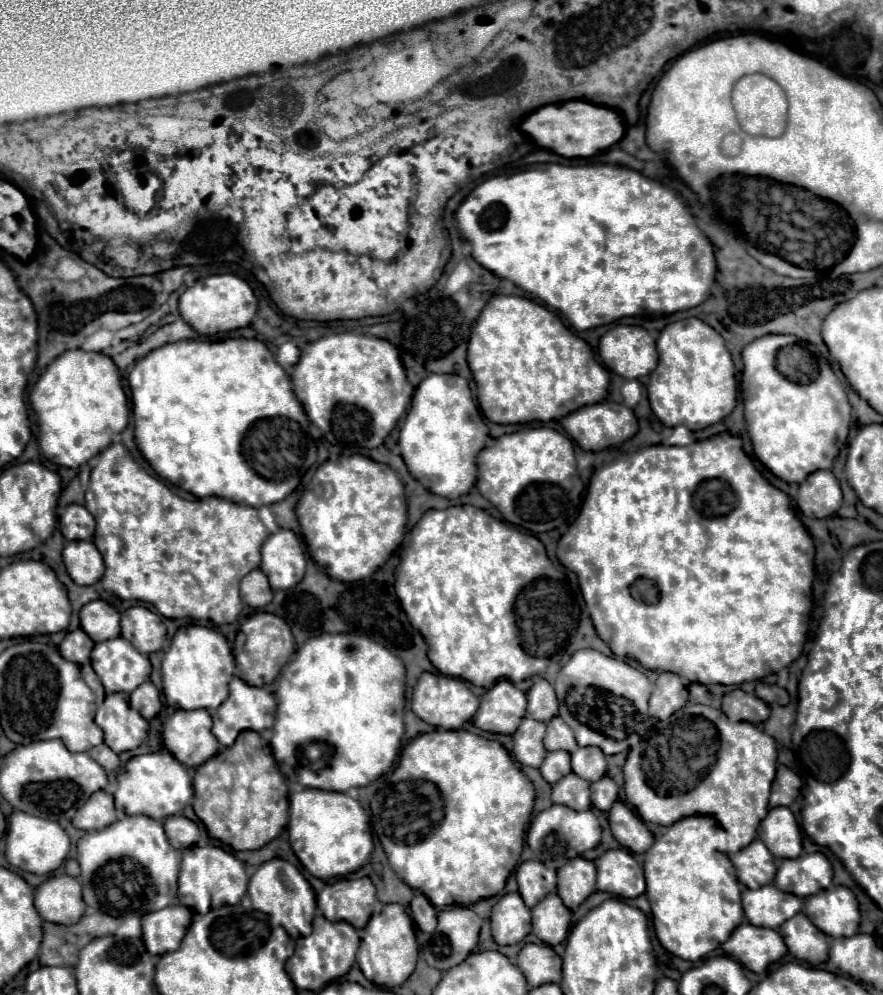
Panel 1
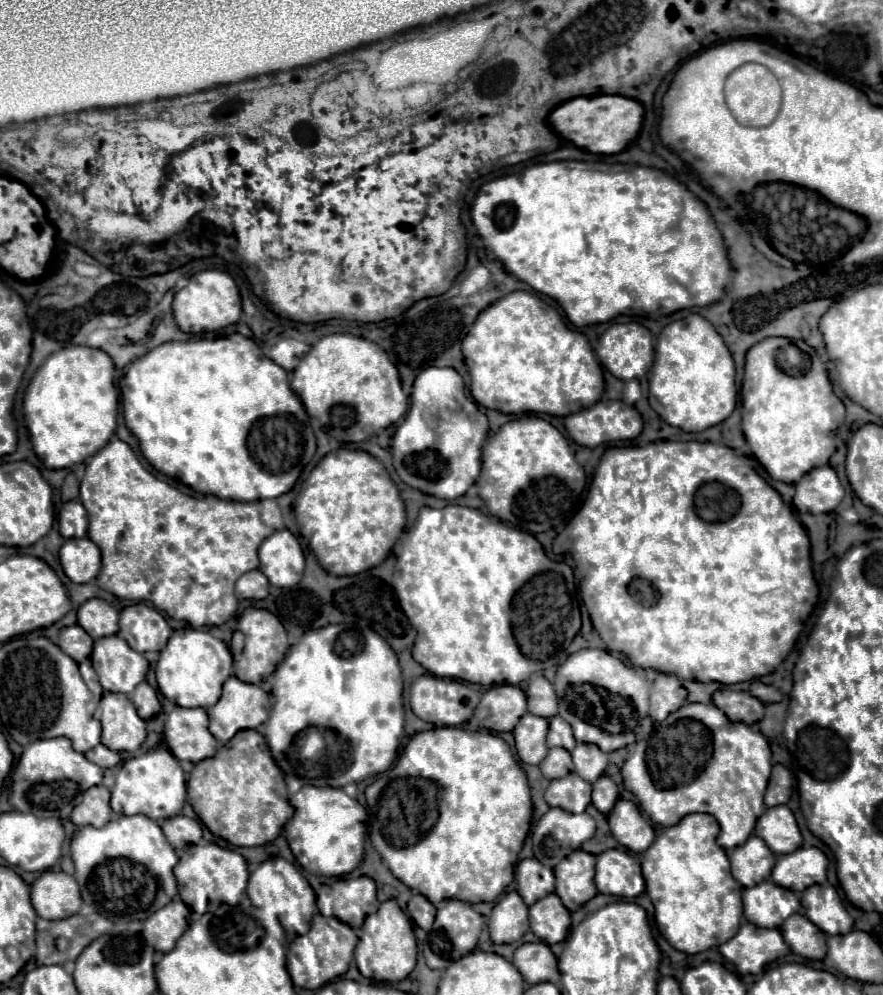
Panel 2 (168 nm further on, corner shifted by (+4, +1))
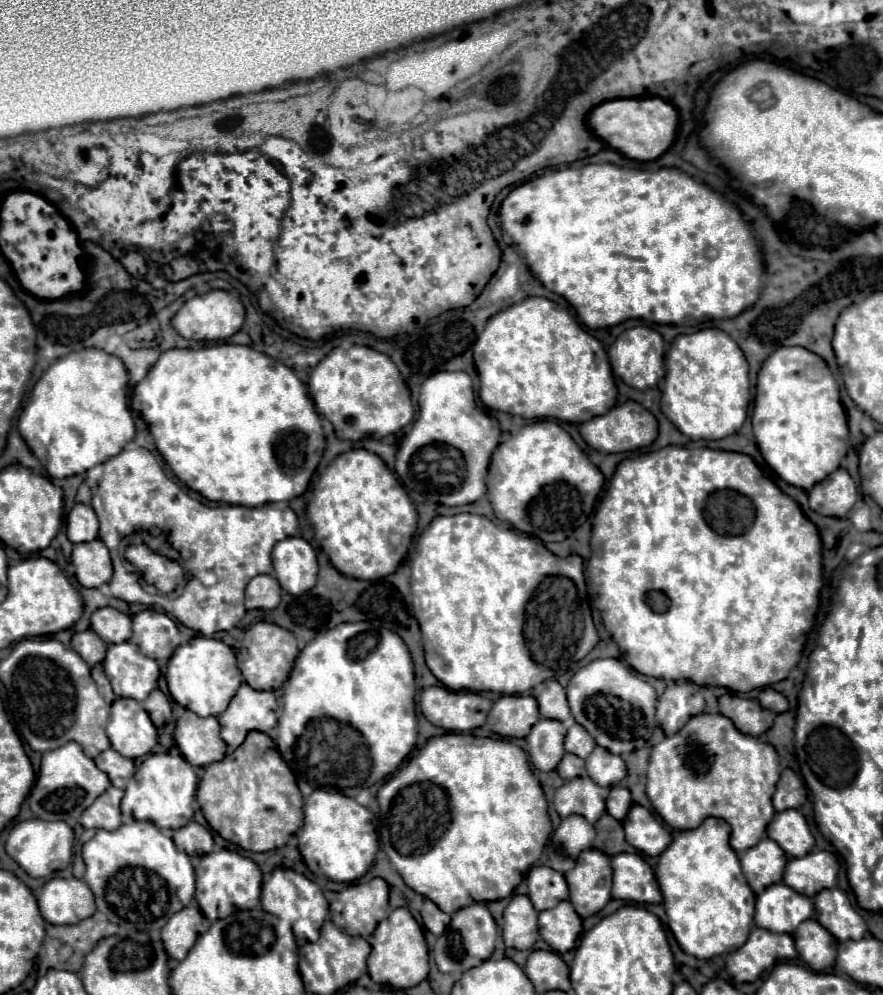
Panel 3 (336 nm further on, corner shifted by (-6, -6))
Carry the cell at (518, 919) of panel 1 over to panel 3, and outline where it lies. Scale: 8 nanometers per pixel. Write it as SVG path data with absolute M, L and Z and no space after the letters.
M513 896L505 908L505 924L503 924L503 940L505 946L517 950L529 950L539 938L537 926L537 910L531 906L527 896Z

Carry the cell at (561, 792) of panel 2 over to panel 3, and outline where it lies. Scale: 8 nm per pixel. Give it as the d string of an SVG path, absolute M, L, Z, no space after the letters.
M583 776L573 778L557 788L553 804L561 818L567 818L567 814L583 814L587 822L595 824L605 812L605 798L607 788L595 784L589 776Z

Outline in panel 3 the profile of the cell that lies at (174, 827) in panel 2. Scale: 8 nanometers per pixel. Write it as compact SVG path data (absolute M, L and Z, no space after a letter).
M191 820L187 826L173 832L173 842L179 850L183 850L189 856L203 856L213 850L213 836L211 832Z

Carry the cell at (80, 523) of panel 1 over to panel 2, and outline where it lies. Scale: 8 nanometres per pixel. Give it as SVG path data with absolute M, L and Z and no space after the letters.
M67 501L59 511L59 533L65 539L87 537L87 511L81 501Z

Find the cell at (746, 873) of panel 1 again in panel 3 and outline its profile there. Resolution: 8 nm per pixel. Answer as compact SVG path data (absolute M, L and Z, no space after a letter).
M763 838L757 846L739 852L739 862L745 864L743 874L755 894L761 894L767 886L783 880L787 854L771 838Z

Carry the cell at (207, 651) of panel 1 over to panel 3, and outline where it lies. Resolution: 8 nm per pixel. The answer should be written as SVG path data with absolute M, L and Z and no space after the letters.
M195 636L191 642L175 650L175 654L169 660L165 678L173 700L199 716L221 714L229 706L231 698L235 696L241 684L241 674L237 668L233 648L229 648L221 640L213 640L205 636Z

